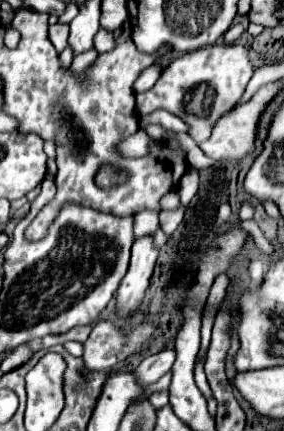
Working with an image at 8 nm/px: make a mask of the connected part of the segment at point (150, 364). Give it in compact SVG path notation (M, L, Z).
M163 350L163 352L157 352L157 354L147 356L147 358L133 370L133 374L135 374L139 386L147 386L147 384L157 382L163 374L167 374L167 372L171 370L173 360L175 360L175 352L173 352L173 350Z

